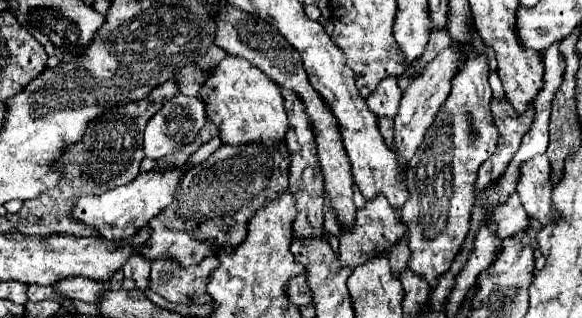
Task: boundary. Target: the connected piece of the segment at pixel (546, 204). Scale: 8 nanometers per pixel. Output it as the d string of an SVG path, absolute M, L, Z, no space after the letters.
M538 156L538 160L528 160L520 168L520 180L518 180L518 196L522 200L522 206L526 208L528 216L538 220L542 226L552 224L560 218L558 210L552 206L552 168L548 160L542 160L544 156Z

